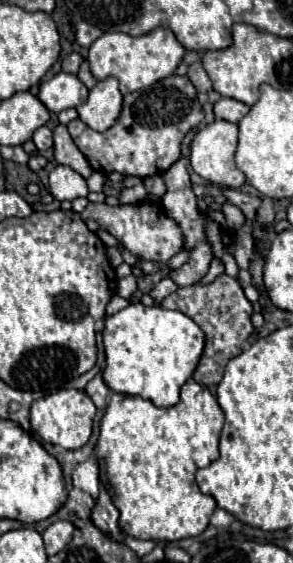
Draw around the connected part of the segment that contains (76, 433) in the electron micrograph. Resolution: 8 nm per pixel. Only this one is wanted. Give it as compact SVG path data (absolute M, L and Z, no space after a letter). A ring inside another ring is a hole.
M75 388L69 390L59 390L55 394L43 396L31 404L31 428L49 444L63 446L65 450L77 450L81 448L93 428L93 416L95 416L95 404L93 400Z

